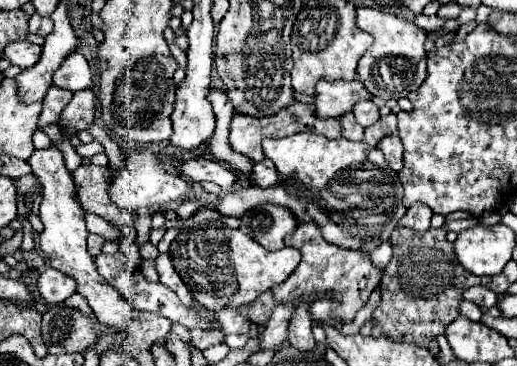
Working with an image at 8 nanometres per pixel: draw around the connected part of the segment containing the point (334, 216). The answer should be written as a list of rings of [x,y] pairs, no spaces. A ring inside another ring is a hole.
[[[296,133],[282,139],[262,141],[264,155],[270,161],[282,161],[282,179],[272,189],[248,186],[226,193],[216,203],[216,211],[226,217],[242,217],[254,205],[274,203],[288,207],[300,221],[316,221],[326,241],[344,249],[362,249],[372,253],[390,237],[400,217],[406,213],[402,205],[402,183],[396,171],[386,165],[378,147],[348,141],[344,137],[328,141],[314,133]]]

